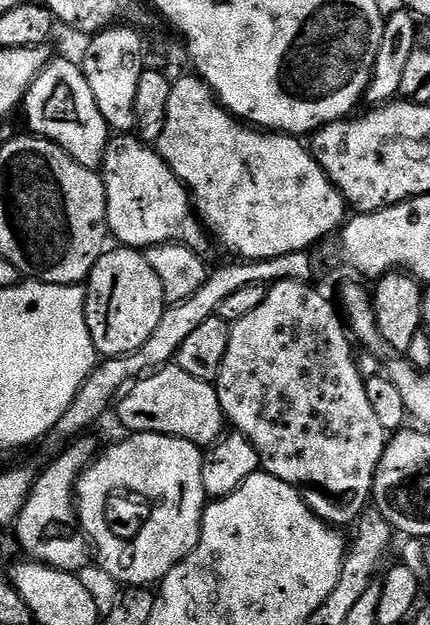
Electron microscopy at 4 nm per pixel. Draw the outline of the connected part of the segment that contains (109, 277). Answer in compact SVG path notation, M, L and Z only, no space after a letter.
M116 246L113 249L113 252L112 249L105 251L89 274L84 297L86 326L90 330L90 338L97 353L104 358L128 356L131 352L138 351L148 341L150 334L158 330L166 307L162 282L158 282L158 274L154 274L147 255L143 251L123 246Z

